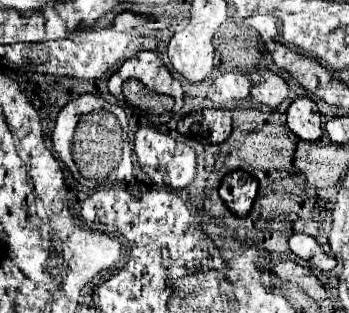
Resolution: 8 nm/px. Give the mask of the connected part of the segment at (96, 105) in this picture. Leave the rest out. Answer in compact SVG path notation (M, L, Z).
M81 95L75 101L67 103L59 111L59 117L51 135L53 149L65 165L71 165L71 139L75 139L75 127L79 127L79 119L83 119L83 115L89 111L111 111L111 115L119 119L119 123L123 119L123 109L119 105L109 103L95 95Z

